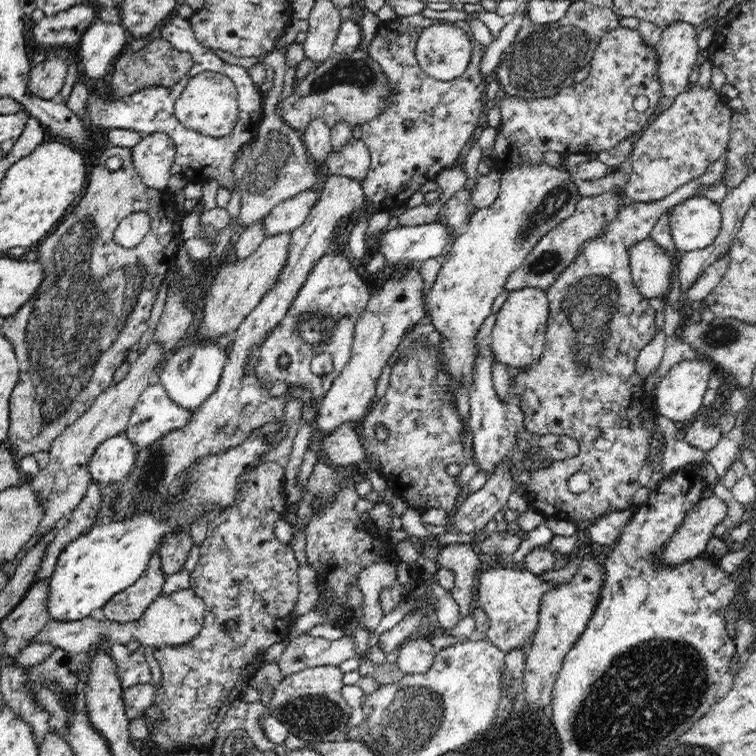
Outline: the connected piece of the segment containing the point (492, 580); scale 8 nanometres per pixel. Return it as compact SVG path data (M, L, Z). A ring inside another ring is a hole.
M491 563L488 570L480 571L477 578L475 594L478 594L480 607L489 618L484 638L506 652L522 648L527 650L537 627L540 601L542 595L551 587L550 581L522 568L516 570L495 563Z

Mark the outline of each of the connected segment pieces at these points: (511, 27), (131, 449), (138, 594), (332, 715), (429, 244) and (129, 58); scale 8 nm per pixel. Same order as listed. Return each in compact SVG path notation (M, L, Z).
M526 8L518 10L514 14L514 18L508 20L508 24L501 29L498 37L485 45L484 54L480 59L480 75L484 77L484 80L489 80L496 67L500 64L502 54L509 48L515 35L521 29L523 23L525 23L526 16Z
M126 431L108 440L96 448L90 458L90 474L92 481L98 485L110 485L123 481L136 464L138 446L132 445L126 437Z
M152 554L148 568L130 586L115 594L103 606L105 617L115 623L127 623L142 618L151 602L162 592L166 575L162 571L161 555Z
M334 665L310 667L285 676L275 685L269 714L277 718L289 732L310 743L336 742L347 734L348 718L352 707L342 696L342 686L351 677Z
M431 221L429 224L423 226L396 226L392 230L384 230L377 234L376 239L369 245L372 252L384 255L390 267L397 263L404 262L418 262L421 263L429 258L438 256L439 254L449 251L449 246L453 243L455 238L452 231L448 231L440 222Z
M163 37L150 41L136 52L126 49L114 63L114 72L112 72L112 80L110 80L114 98L132 96L134 92L150 88L150 86L174 86L186 76L192 65L193 60L188 53L176 50Z

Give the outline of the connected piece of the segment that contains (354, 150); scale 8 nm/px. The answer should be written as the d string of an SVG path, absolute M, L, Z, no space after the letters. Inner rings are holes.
M350 139L340 150L330 152L326 158L328 174L341 174L362 183L370 168L371 156L361 139Z

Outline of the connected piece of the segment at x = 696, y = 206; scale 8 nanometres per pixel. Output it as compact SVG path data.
M689 197L671 210L670 234L679 254L710 246L720 228L719 203L709 198Z

